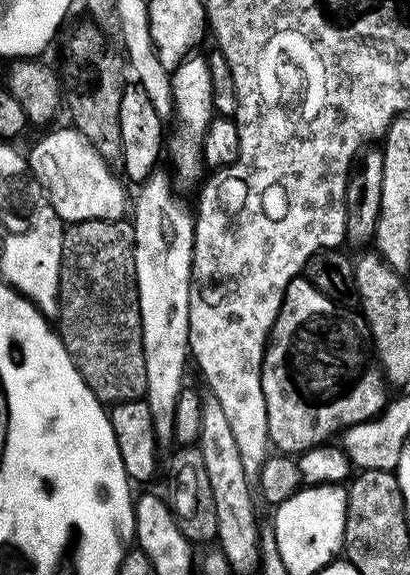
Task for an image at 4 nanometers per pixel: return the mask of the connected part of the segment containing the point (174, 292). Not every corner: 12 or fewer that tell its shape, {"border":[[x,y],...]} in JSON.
{"border":[[157,168],[131,202],[143,401],[173,437],[193,219]]}

